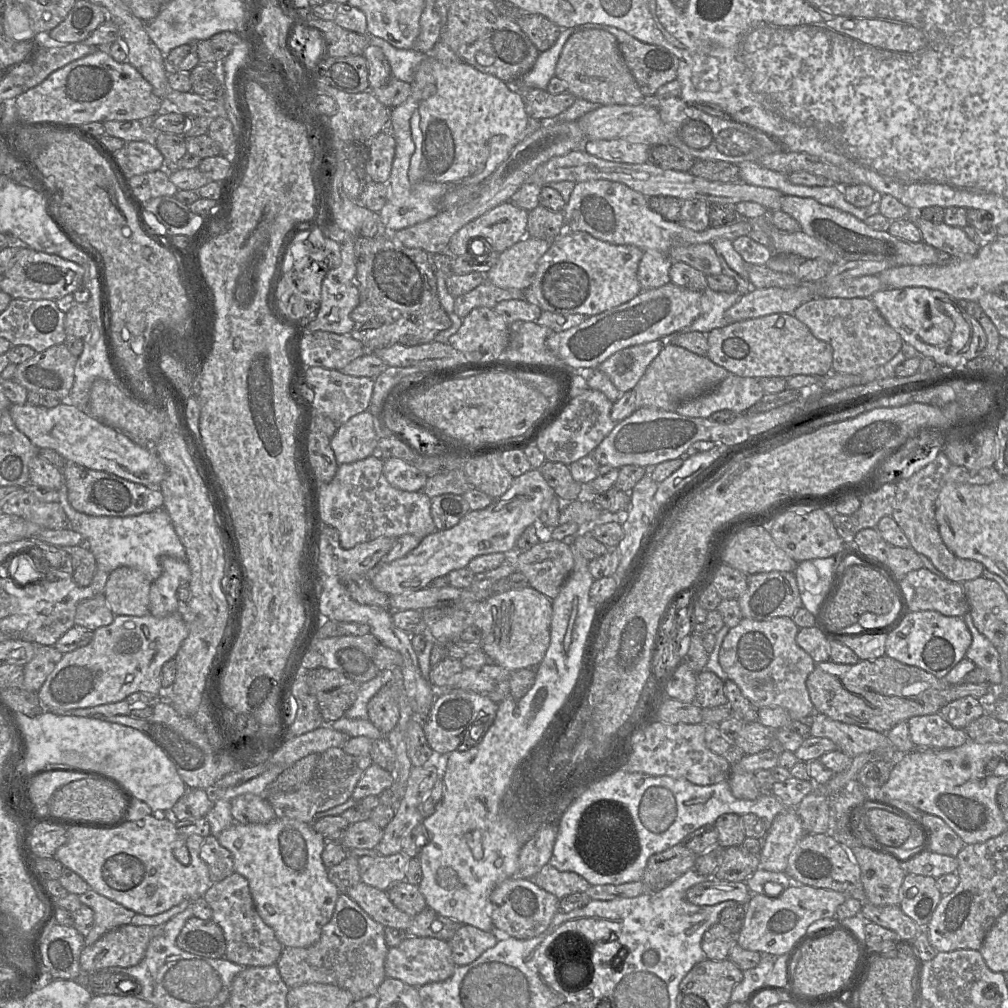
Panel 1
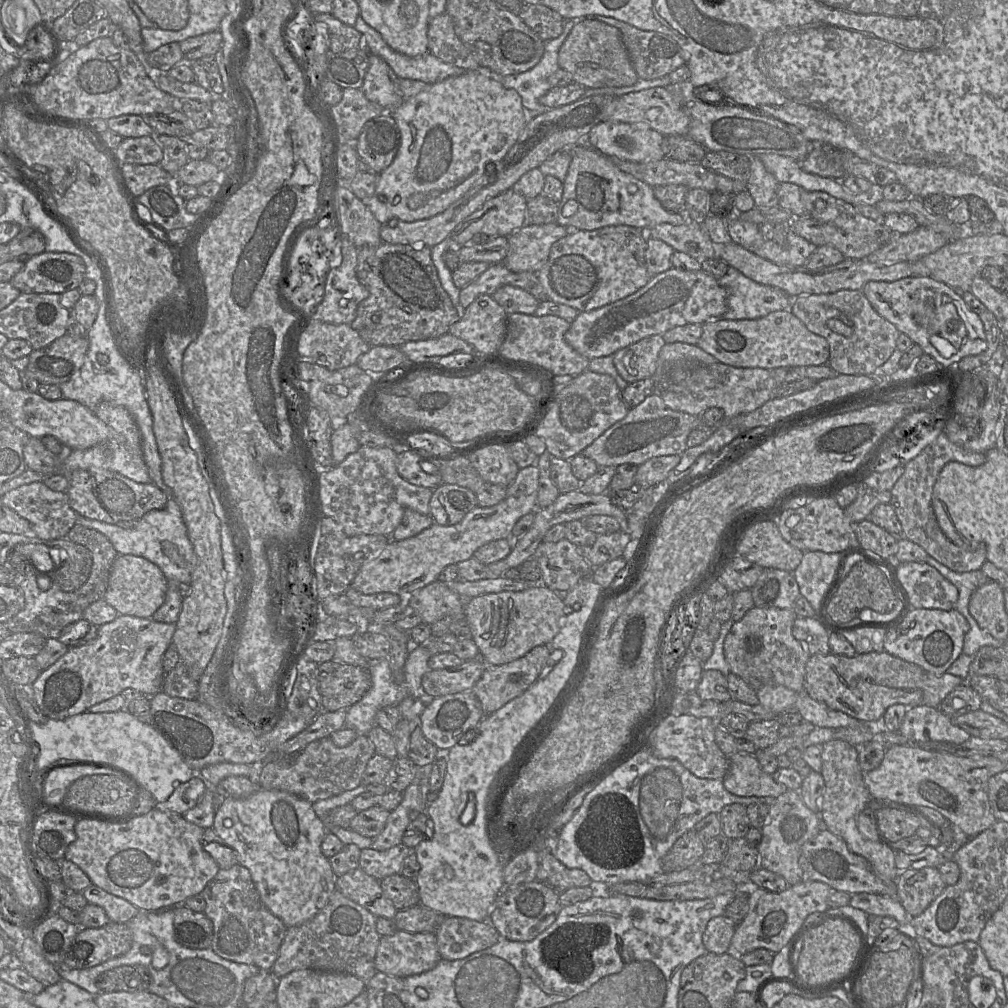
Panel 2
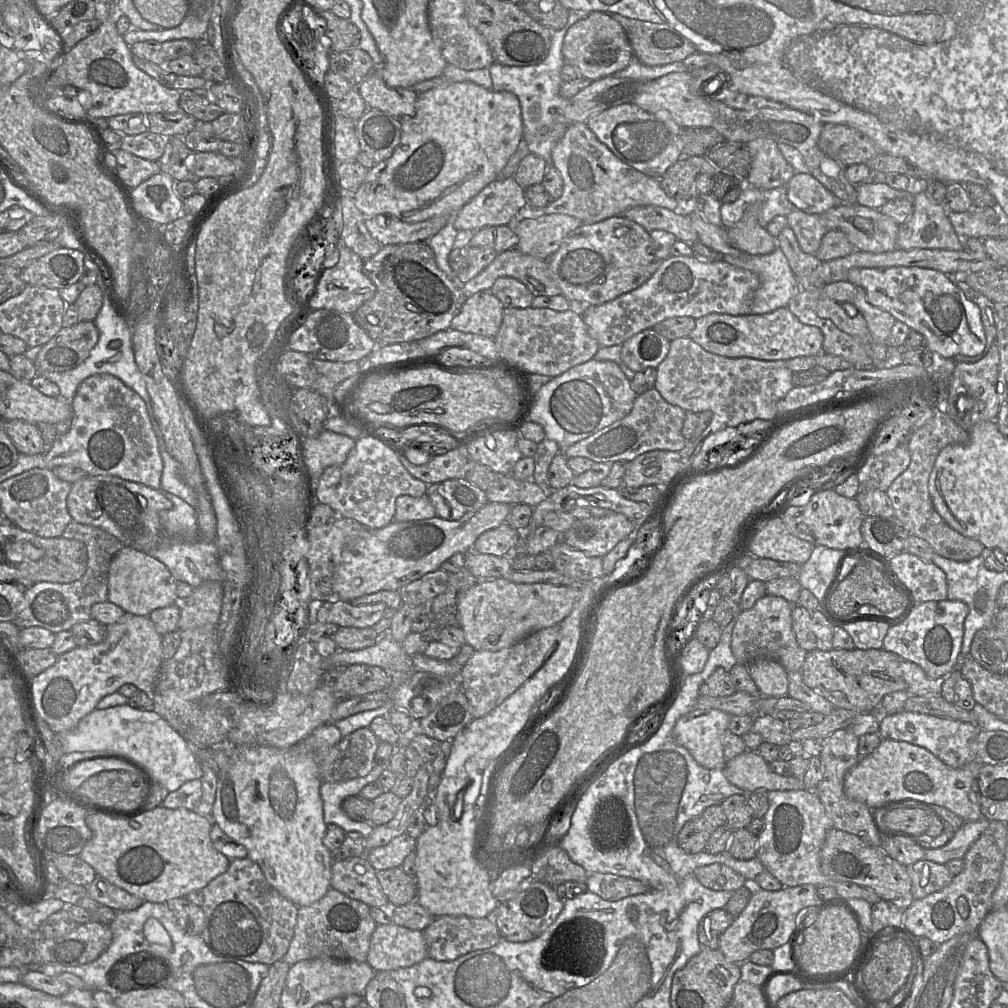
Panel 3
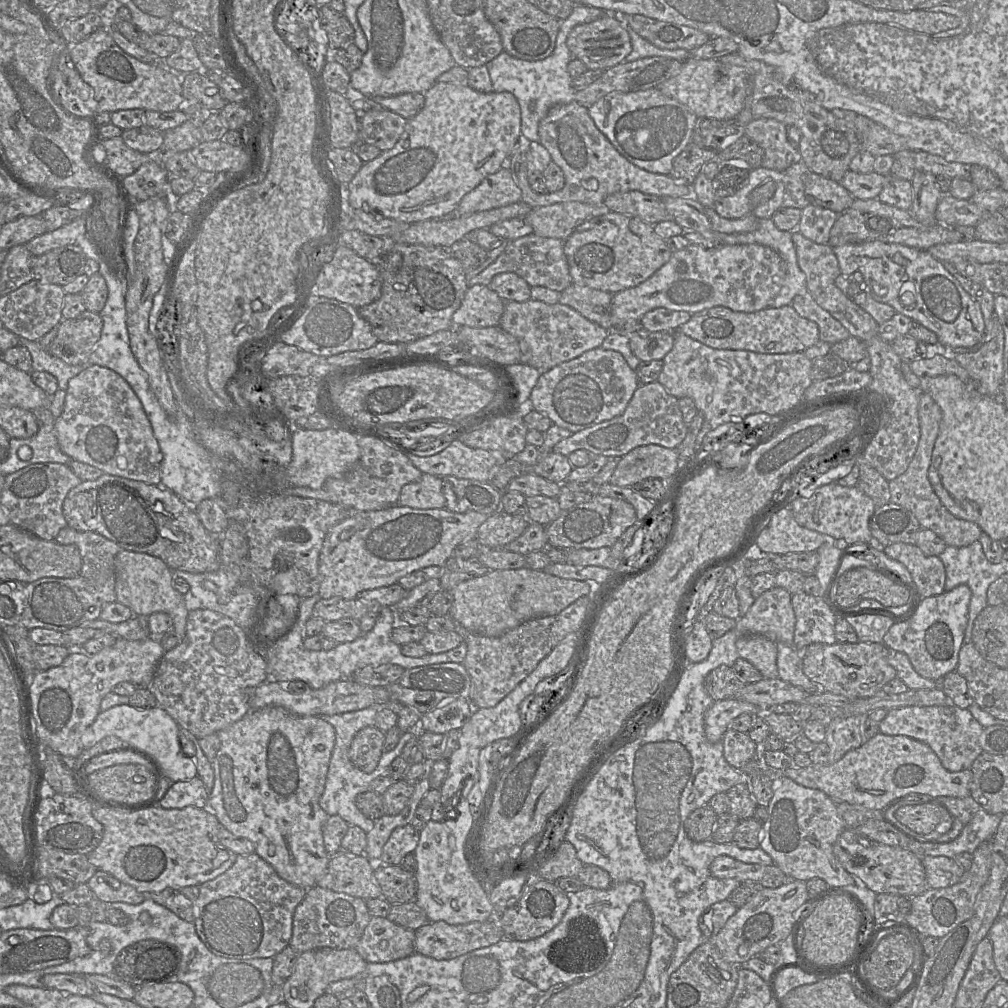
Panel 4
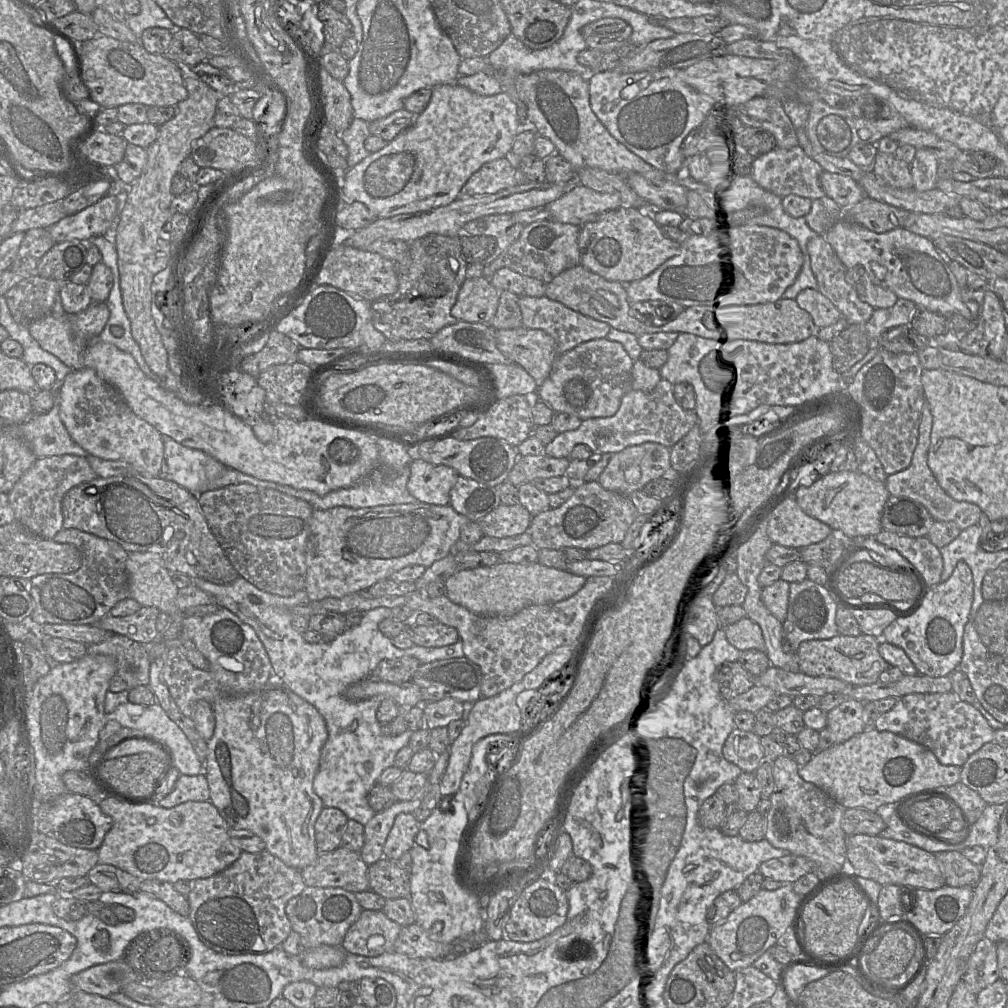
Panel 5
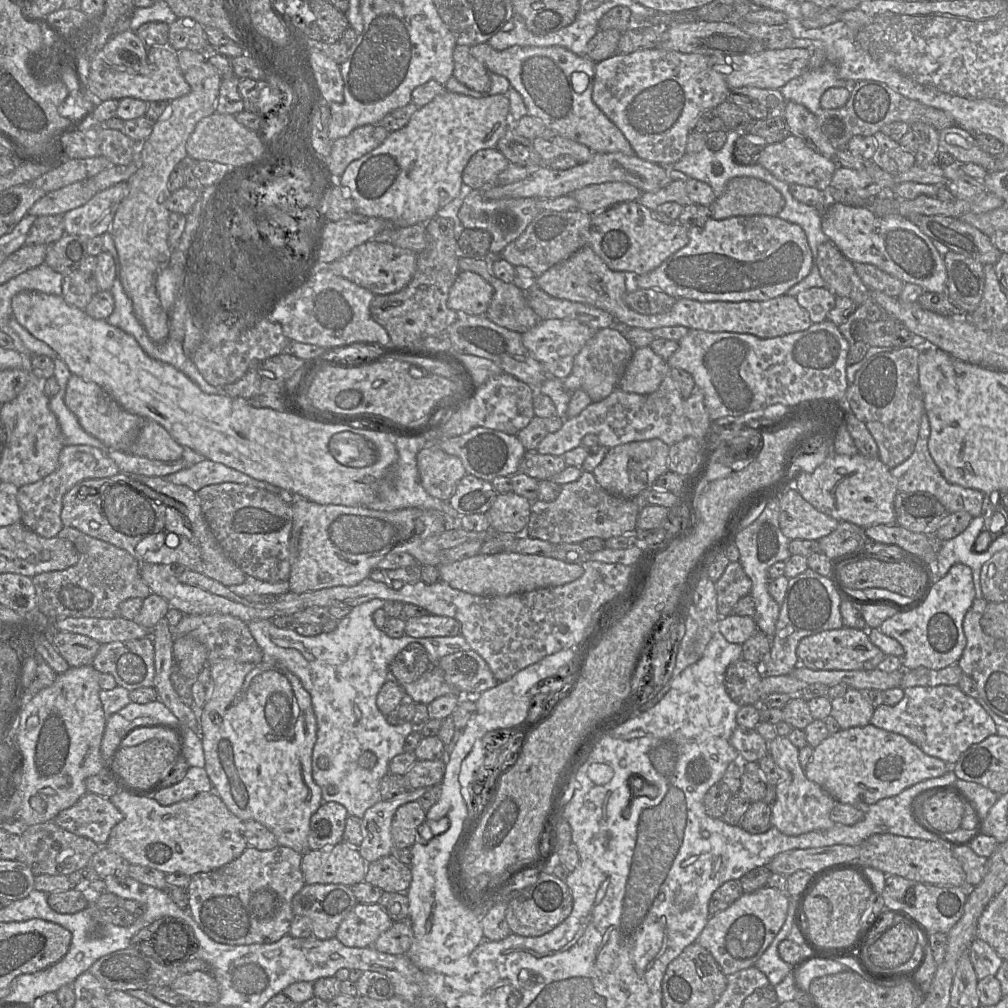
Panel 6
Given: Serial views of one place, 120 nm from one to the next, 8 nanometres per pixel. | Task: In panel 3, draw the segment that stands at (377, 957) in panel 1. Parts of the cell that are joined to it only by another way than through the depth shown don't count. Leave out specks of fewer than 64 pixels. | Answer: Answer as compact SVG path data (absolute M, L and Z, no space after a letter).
M329 888L326 894L312 905L298 907L293 937L282 959L289 965L315 958L366 962L370 939L377 926L370 908L361 901Z

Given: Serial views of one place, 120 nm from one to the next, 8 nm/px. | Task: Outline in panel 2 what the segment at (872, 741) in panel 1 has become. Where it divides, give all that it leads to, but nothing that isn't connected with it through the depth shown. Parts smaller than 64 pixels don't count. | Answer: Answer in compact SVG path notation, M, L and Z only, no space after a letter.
M805 690L797 693L795 707L803 719L812 723L815 727L858 727L863 723L867 723L857 720L844 712L829 708L824 703L811 698Z

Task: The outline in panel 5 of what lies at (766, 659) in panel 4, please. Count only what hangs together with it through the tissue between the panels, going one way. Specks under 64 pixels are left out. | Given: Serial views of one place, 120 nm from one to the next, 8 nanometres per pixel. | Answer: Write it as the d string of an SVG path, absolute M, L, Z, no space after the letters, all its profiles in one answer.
M745 617L725 629L728 642L740 651L756 649L766 653L766 646L760 626Z

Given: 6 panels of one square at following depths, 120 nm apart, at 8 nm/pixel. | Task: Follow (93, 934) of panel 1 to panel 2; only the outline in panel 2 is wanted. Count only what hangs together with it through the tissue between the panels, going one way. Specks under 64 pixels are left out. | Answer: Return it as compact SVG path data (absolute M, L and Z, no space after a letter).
M94 884L82 892L88 903L98 905L105 910L110 922L127 923L140 911L124 898L115 896Z

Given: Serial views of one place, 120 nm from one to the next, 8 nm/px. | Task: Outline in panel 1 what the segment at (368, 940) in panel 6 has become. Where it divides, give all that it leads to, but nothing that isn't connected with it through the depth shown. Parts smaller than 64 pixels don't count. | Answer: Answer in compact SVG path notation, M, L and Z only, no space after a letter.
M407 936L398 946L388 949L385 960L387 977L416 988L447 980L453 975L455 968L449 942L429 937Z

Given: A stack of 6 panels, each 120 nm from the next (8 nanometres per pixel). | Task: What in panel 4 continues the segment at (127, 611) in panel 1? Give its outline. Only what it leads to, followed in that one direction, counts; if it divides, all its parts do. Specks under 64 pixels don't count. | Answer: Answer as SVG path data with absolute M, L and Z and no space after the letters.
M121 549L114 560L116 601L129 607L134 615L167 613L173 620L178 644L186 634L187 610L184 595L172 585L172 570L158 557Z

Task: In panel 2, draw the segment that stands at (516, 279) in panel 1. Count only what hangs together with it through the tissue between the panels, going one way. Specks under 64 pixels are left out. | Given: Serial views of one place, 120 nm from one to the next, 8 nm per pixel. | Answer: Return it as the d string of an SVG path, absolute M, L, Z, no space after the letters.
M526 223L508 236L509 248L502 263L512 272L538 272L548 261L553 244L569 232L559 223Z

